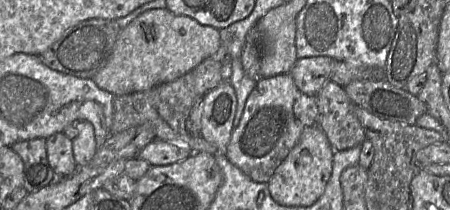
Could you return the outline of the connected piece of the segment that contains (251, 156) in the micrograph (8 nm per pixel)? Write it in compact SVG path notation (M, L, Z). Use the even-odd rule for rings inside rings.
M290 73L260 78L248 96L243 115L223 154L251 180L268 183L302 132L314 125L318 125L317 98L301 92Z

